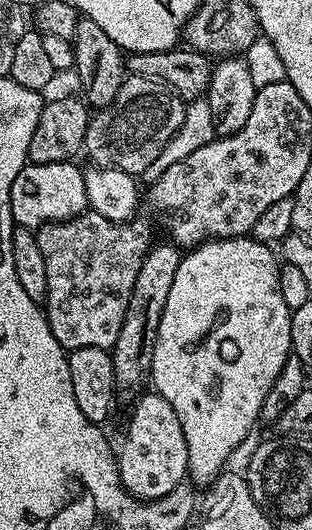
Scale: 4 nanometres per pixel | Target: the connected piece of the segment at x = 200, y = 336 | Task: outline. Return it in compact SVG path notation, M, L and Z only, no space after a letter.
M249 235L233 236L227 240L207 240L205 244L197 245L179 259L176 266L176 278L172 278L172 290L168 290L168 302L164 302L164 314L160 314L160 330L156 330L156 346L152 350L152 366L150 380L153 391L164 397L168 406L176 410L180 418L180 426L184 430L184 442L188 442L188 476L195 485L209 486L214 479L222 475L226 459L246 440L246 435L259 423L258 415L264 406L264 397L272 390L272 382L276 382L276 374L284 370L284 362L292 355L292 326L290 317L292 309L284 302L284 294L280 294L278 285L279 257L275 249L268 244L251 238Z

